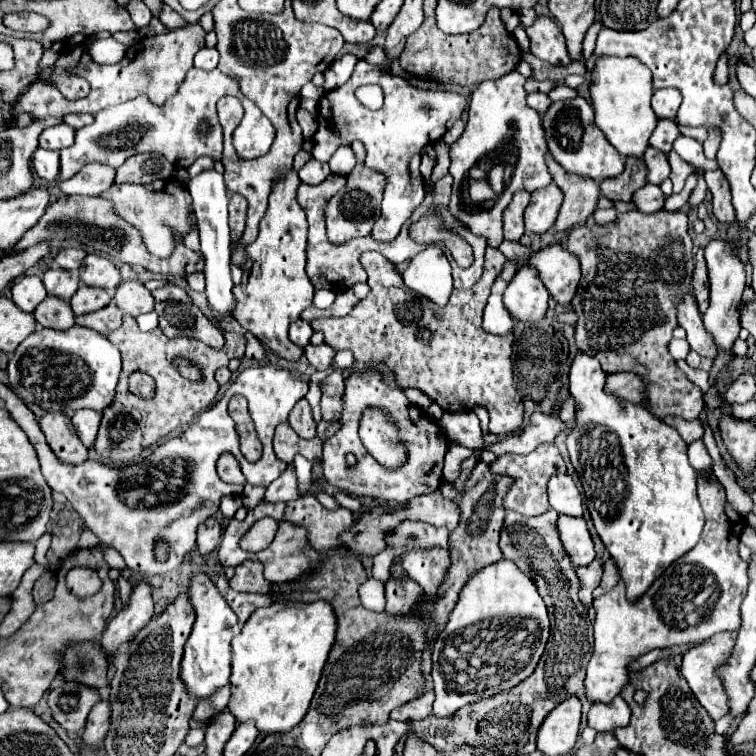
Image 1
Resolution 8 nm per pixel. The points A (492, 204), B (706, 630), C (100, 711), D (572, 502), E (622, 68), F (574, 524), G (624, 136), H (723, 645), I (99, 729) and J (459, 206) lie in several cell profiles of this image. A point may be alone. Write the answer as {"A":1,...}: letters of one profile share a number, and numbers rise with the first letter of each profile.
{"A":1,"B":2,"C":3,"D":4,"E":5,"F":6,"G":5,"H":7,"I":3,"J":1}

